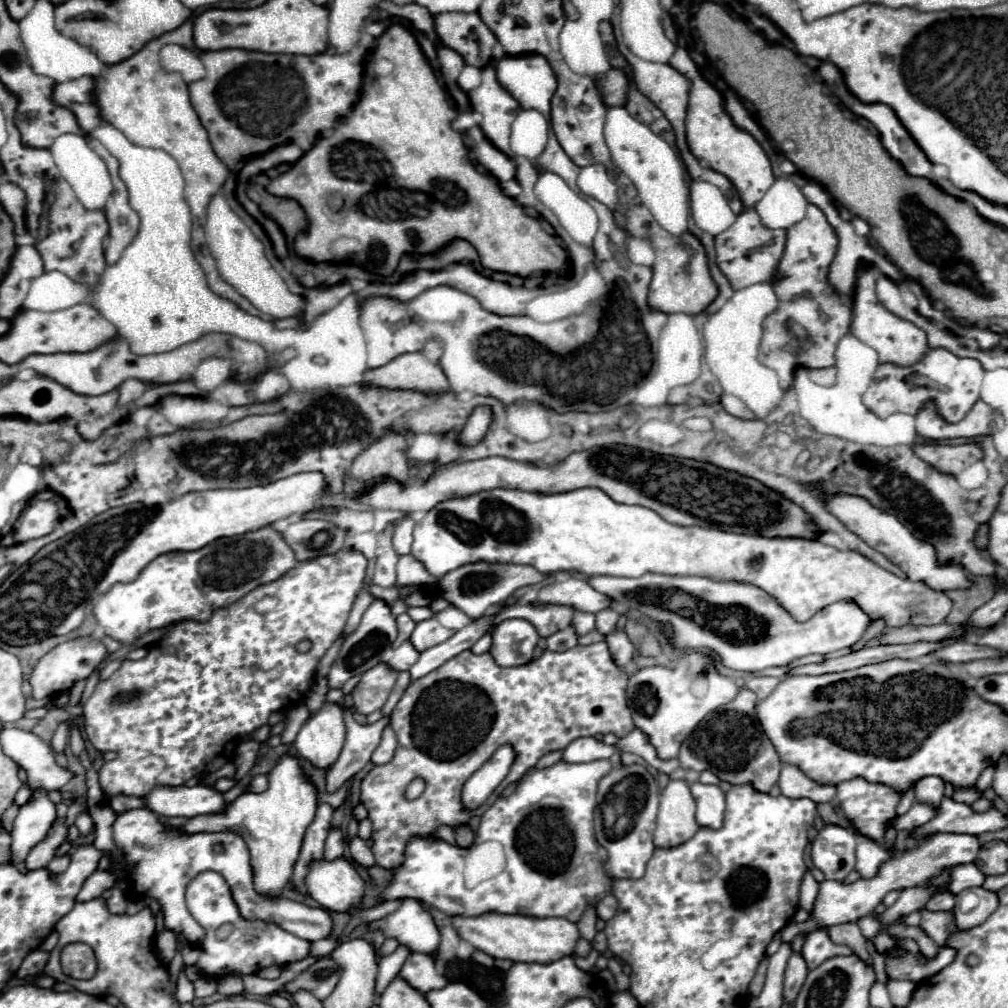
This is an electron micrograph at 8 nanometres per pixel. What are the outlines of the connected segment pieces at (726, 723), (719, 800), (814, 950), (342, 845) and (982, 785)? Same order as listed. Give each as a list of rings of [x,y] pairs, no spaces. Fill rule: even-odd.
[[[744,687],[730,703],[718,707],[706,719],[702,719],[702,723],[698,723],[698,727],[682,741],[678,753],[680,767],[694,769],[694,771],[710,769],[722,781],[728,781],[732,785],[752,781],[752,785],[758,791],[768,793],[770,787],[778,781],[782,761],[756,719],[754,713],[756,703],[758,703],[756,695]]]
[[[700,781],[692,783],[692,795],[696,799],[696,821],[698,825],[718,829],[724,817],[724,791],[718,785],[704,785]]]
[[[816,929],[812,933],[808,933],[806,937],[806,943],[802,947],[802,955],[808,963],[808,969],[814,969],[818,967],[822,961],[826,961],[828,957],[834,957],[834,955],[848,955],[852,953],[850,947],[846,945],[836,945],[830,941],[828,933],[824,929]]]
[[[332,827],[328,831],[328,839],[326,839],[326,847],[324,847],[324,857],[326,859],[338,859],[344,855],[346,849],[346,839],[340,827]]]
[[[994,765],[984,767],[984,771],[980,773],[980,777],[978,777],[978,781],[976,781],[976,787],[978,787],[980,791],[984,791],[986,787],[990,787],[990,785],[992,785],[992,775],[994,775]]]

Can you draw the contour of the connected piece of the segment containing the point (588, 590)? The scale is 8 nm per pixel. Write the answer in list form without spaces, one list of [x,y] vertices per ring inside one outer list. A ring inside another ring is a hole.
[[[566,573],[554,583],[542,587],[536,603],[572,605],[578,611],[598,613],[606,609],[612,603],[612,599],[608,595],[594,591],[594,587],[590,587],[588,583],[588,577],[584,577],[582,573]]]

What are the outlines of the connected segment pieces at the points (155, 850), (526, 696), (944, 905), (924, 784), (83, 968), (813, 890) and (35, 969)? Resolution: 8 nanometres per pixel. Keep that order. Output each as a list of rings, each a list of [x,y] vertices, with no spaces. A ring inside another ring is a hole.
[[[142,807],[134,811],[116,813],[116,821],[112,823],[112,833],[114,833],[116,847],[122,849],[126,853],[126,859],[134,863],[134,871],[130,875],[130,881],[132,881],[130,897],[150,895],[158,899],[166,915],[164,919],[166,929],[172,929],[178,937],[190,941],[192,945],[202,943],[204,929],[190,915],[186,901],[184,901],[184,891],[188,883],[206,869],[218,871],[228,881],[234,901],[246,919],[264,919],[264,921],[278,923],[286,931],[306,941],[326,939],[332,933],[332,919],[328,911],[322,909],[309,894],[296,891],[292,884],[286,887],[281,895],[278,895],[278,899],[266,897],[254,891],[248,847],[244,839],[232,831],[196,833],[196,835],[182,835],[176,831],[166,831],[166,827],[160,825],[156,813]]]
[[[600,641],[598,645],[576,645],[574,649],[562,653],[544,649],[538,659],[532,659],[522,667],[500,667],[494,663],[490,653],[474,655],[472,651],[464,651],[462,655],[456,655],[454,659],[438,667],[438,671],[432,671],[430,675],[418,679],[418,683],[410,683],[390,717],[390,727],[398,737],[396,753],[392,761],[374,765],[362,781],[362,805],[368,809],[368,819],[374,825],[372,853],[376,865],[384,869],[396,869],[404,859],[404,847],[410,837],[428,837],[436,831],[438,825],[456,827],[468,823],[472,815],[482,815],[482,811],[510,783],[516,783],[528,769],[532,769],[542,755],[564,749],[578,737],[604,733],[616,733],[616,737],[622,737],[632,731],[634,721],[626,705],[626,683],[628,669],[616,665],[606,641]],[[506,743],[512,743],[516,751],[516,761],[508,777],[480,809],[464,809],[460,805],[462,785],[492,757],[492,753],[500,745]],[[416,777],[422,777],[426,781],[426,789],[418,799],[408,801],[404,797],[404,791]]]
[[[940,891],[938,895],[934,895],[934,899],[930,899],[930,903],[926,905],[930,911],[946,911],[954,907],[954,899],[956,895],[952,891]]]
[[[926,775],[926,777],[918,779],[918,783],[916,783],[916,797],[922,803],[938,805],[940,799],[944,797],[944,781],[942,781],[942,777]]]
[[[84,943],[66,945],[62,949],[62,967],[68,967],[66,975],[70,975],[70,977],[78,975],[78,979],[90,979],[96,971],[94,951]],[[78,969],[80,969],[80,973],[78,973]]]
[[[806,873],[804,881],[802,881],[802,887],[800,887],[800,907],[810,913],[814,909],[816,895],[818,895],[818,883],[810,873]]]
[[[34,949],[34,951],[22,961],[22,965],[20,965],[16,977],[24,979],[24,977],[30,977],[30,975],[38,975],[38,973],[42,973],[44,967],[46,967],[46,963],[48,963],[48,957],[50,957],[48,951]]]

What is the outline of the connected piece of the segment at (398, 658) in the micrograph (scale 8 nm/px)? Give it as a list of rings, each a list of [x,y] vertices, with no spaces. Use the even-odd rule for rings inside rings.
[[[404,641],[400,647],[394,649],[394,657],[392,661],[388,661],[388,665],[396,671],[406,671],[418,661],[418,655],[420,653],[414,649],[414,645],[410,641]]]

